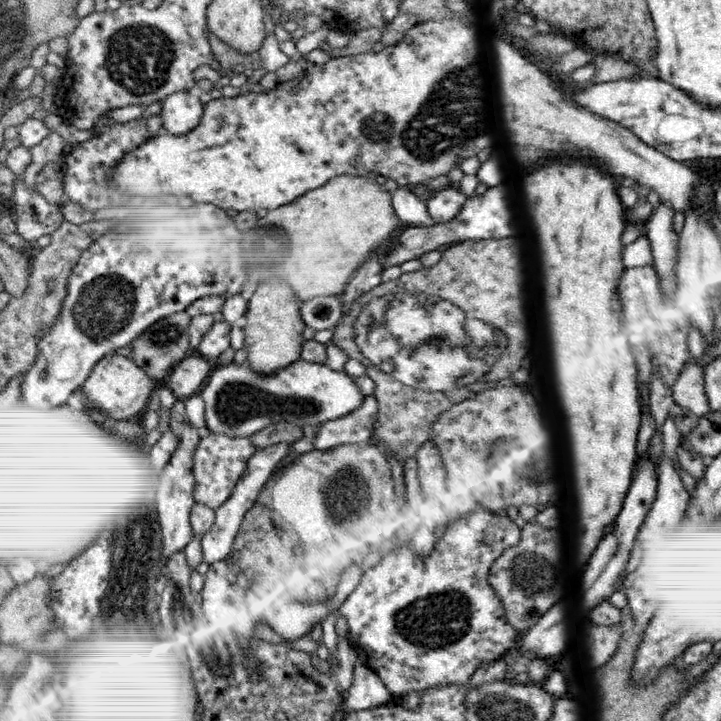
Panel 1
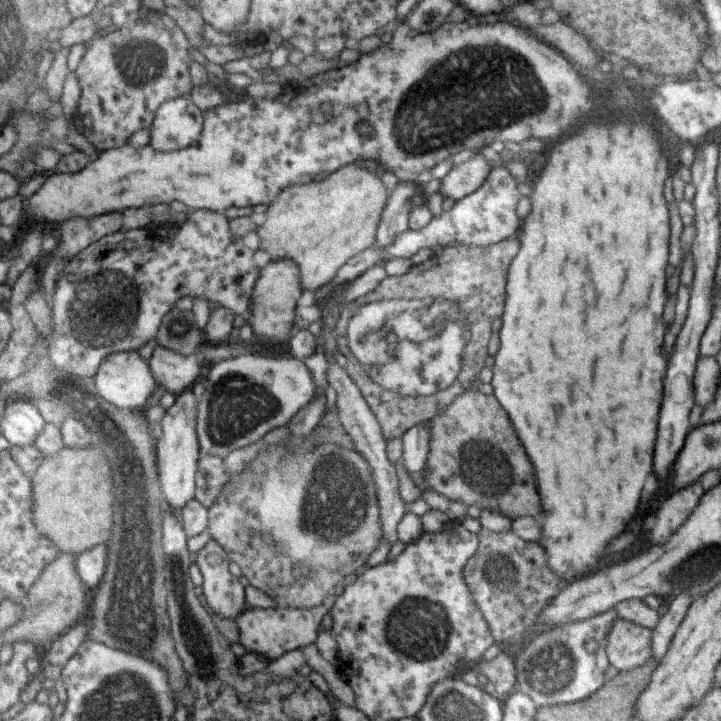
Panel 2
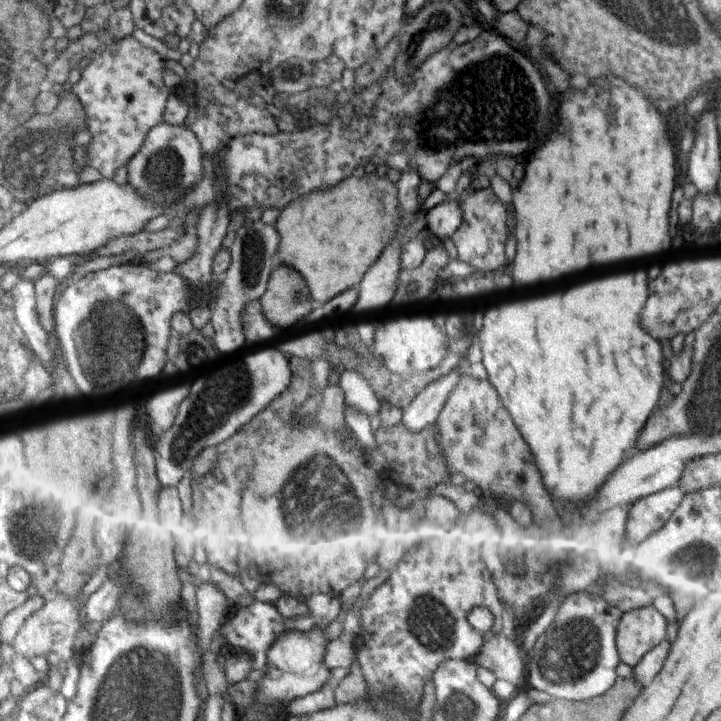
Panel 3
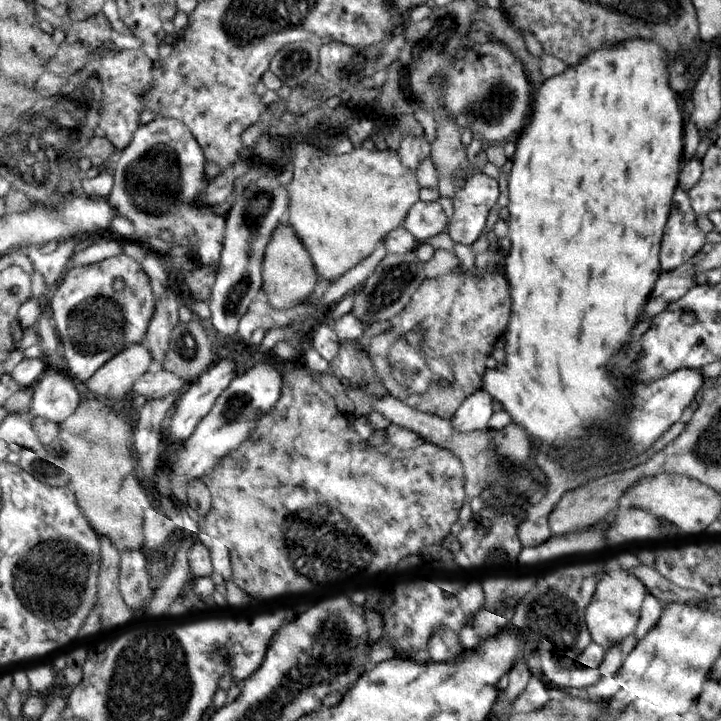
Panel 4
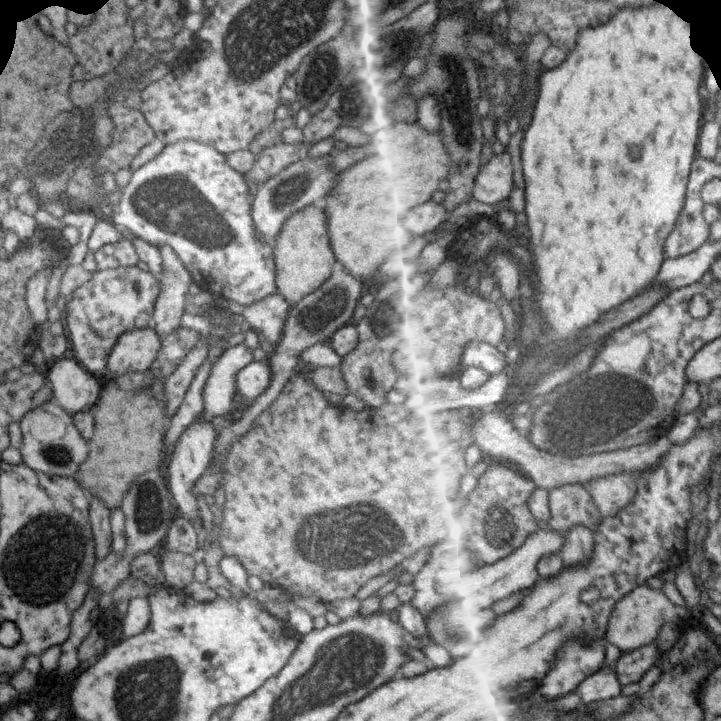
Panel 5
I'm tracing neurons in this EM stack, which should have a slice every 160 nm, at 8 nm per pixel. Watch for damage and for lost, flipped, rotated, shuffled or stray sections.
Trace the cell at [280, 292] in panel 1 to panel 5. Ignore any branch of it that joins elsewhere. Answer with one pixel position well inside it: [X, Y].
[302, 259]

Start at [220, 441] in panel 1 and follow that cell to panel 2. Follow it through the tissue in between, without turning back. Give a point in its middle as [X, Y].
[211, 478]

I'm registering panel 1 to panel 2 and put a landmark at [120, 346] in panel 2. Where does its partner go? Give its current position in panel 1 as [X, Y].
[121, 349]

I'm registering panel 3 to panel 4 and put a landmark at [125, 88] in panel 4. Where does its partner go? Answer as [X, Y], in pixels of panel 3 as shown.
[131, 102]

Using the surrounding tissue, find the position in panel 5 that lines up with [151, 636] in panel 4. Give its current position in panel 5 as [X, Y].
[143, 660]

